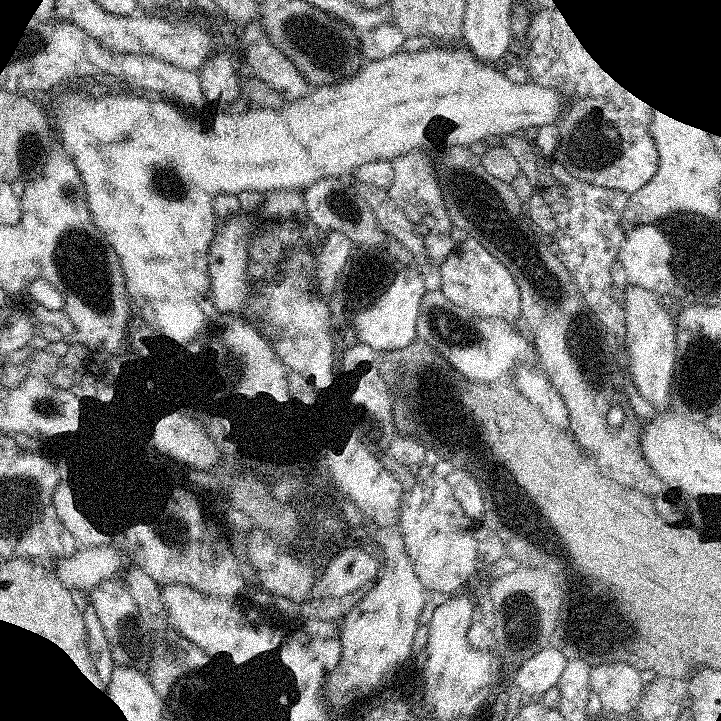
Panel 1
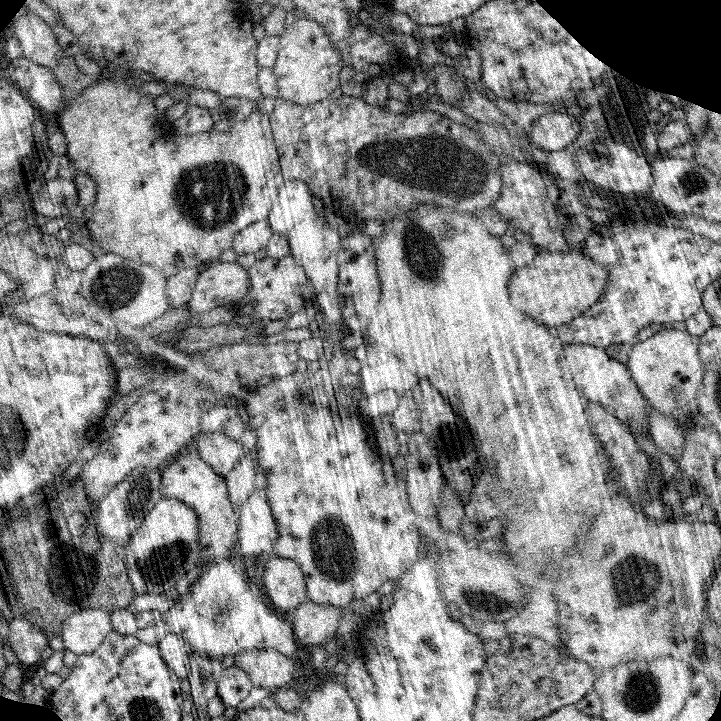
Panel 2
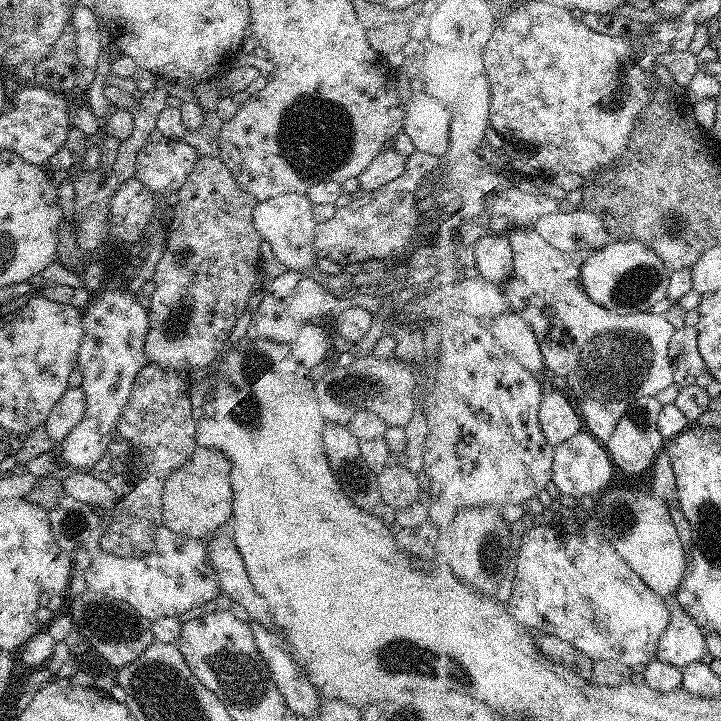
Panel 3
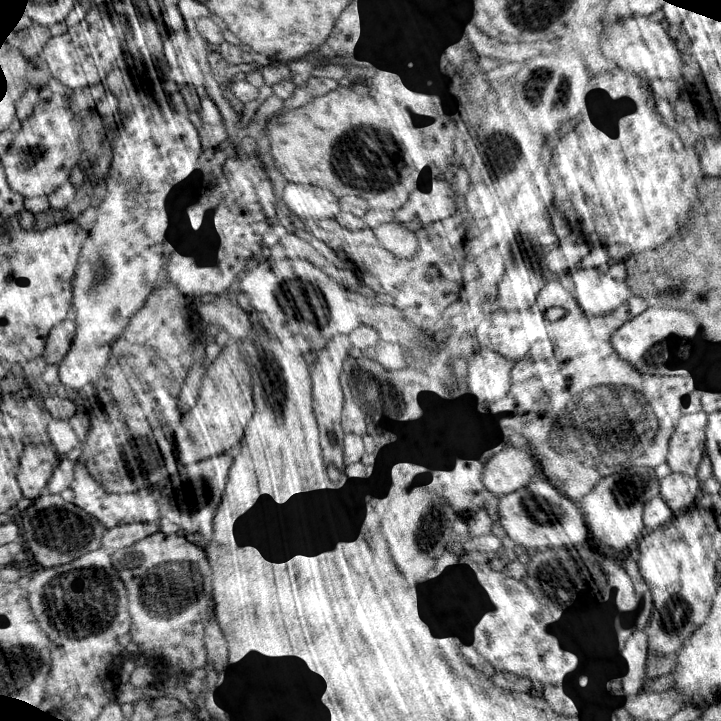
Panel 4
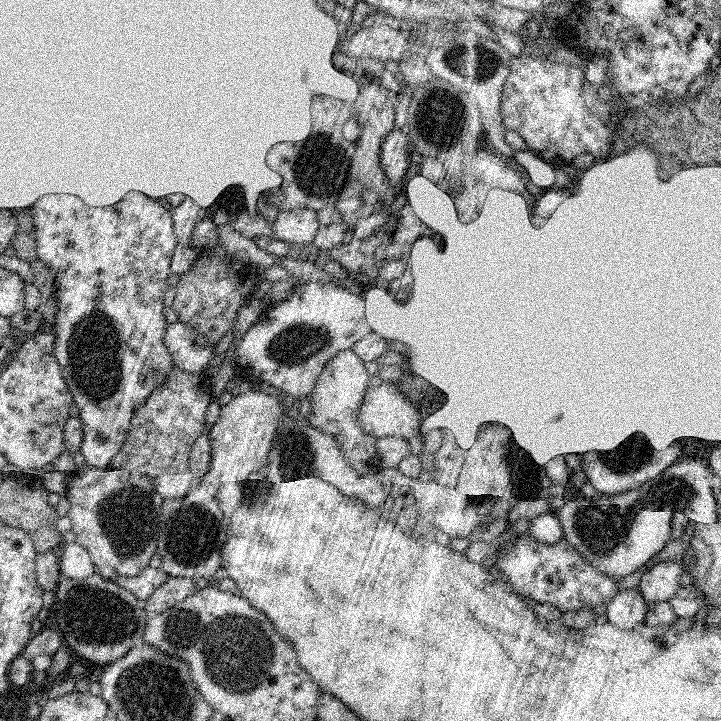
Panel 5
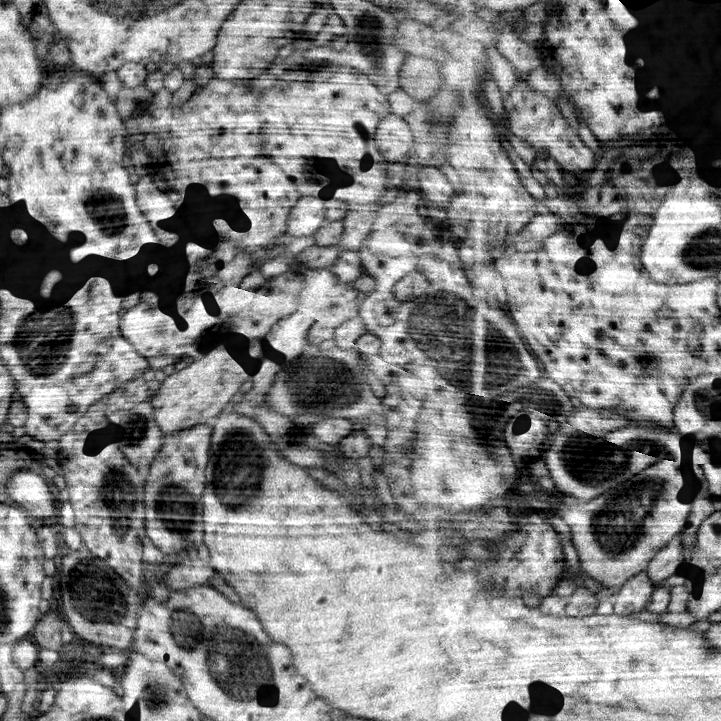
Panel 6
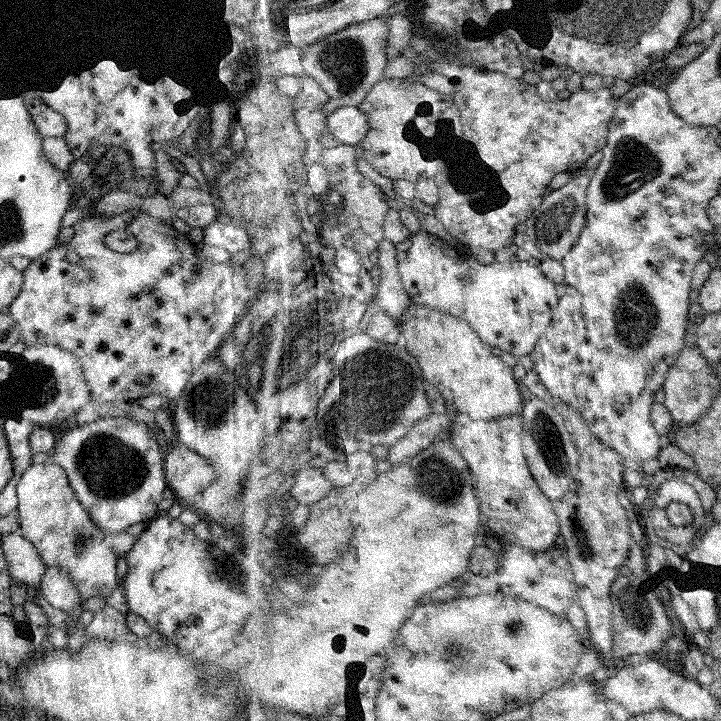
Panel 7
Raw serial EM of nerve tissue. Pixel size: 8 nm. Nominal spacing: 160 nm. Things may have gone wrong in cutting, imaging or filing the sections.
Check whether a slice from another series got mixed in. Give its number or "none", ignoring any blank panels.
1

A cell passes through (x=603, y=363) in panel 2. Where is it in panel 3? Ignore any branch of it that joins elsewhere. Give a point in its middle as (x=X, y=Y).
(x=300, y=697)

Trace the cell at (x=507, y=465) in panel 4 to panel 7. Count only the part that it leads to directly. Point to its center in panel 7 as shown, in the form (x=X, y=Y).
(x=186, y=474)

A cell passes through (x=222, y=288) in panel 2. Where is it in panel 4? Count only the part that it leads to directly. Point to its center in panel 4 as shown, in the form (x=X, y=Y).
(x=434, y=200)

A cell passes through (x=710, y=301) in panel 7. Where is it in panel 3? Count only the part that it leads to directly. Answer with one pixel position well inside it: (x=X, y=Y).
(x=7, y=231)

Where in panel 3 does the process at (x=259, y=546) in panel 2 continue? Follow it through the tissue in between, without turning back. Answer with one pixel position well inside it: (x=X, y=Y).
(x=511, y=332)

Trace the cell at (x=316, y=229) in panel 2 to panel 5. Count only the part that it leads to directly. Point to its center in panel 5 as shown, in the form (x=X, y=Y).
(x=295, y=226)

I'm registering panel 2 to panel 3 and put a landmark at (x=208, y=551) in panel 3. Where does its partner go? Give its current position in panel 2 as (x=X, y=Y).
(x=589, y=320)

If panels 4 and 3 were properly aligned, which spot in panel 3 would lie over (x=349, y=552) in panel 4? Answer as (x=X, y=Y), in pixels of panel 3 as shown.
(x=414, y=563)

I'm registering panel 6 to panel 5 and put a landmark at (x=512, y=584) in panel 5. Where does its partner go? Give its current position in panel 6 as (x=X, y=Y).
(x=522, y=574)

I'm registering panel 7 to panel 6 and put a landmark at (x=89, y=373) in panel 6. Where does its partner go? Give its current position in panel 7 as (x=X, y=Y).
(x=589, y=361)

